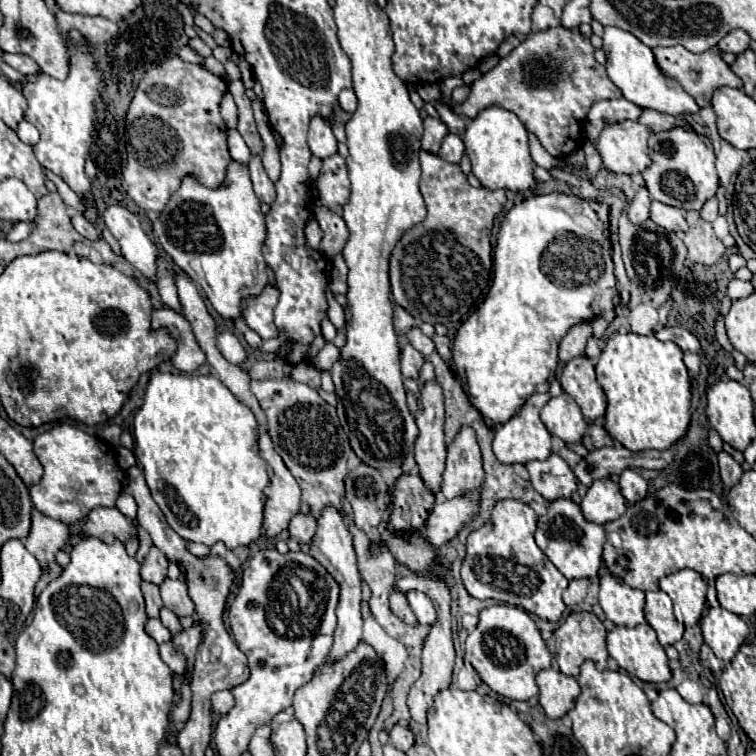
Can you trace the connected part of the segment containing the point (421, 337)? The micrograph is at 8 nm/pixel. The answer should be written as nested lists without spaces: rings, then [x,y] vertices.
[[[420,327],[408,329],[406,337],[408,337],[408,341],[410,341],[422,355],[430,355],[430,353],[434,351],[434,341],[432,341],[430,337],[426,337],[426,335],[420,331]]]

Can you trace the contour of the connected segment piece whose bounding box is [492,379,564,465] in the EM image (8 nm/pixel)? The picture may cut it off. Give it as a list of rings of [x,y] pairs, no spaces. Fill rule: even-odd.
[[[557,379],[550,382],[550,388],[548,393],[534,393],[526,399],[526,403],[522,405],[522,409],[504,425],[500,425],[496,429],[496,435],[494,435],[494,441],[492,441],[492,449],[494,449],[494,455],[500,463],[528,463],[532,459],[540,459],[544,461],[550,451],[552,451],[552,437],[548,433],[548,429],[544,427],[544,423],[540,421],[540,409],[544,407],[544,403],[550,399],[550,397],[556,397],[563,393],[563,389]]]

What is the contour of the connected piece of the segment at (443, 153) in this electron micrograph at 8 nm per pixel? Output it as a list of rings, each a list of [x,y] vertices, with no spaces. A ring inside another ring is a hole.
[[[448,133],[442,141],[442,147],[440,147],[440,153],[438,153],[442,159],[450,161],[450,163],[460,163],[460,157],[464,155],[464,143],[458,135],[452,135]]]

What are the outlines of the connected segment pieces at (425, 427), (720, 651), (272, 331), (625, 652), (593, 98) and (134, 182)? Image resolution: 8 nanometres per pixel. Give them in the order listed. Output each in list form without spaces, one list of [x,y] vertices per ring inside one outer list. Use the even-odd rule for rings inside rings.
[[[436,381],[422,385],[420,403],[422,411],[420,415],[416,415],[420,435],[414,445],[414,455],[424,485],[428,485],[428,489],[432,489],[434,495],[438,495],[440,481],[444,475],[446,445],[444,445],[444,401],[442,389]]]
[[[722,607],[710,609],[706,617],[702,617],[700,627],[702,627],[704,641],[712,647],[714,655],[722,661],[730,661],[750,633],[748,625],[738,615]]]
[[[268,283],[260,295],[248,297],[248,301],[244,301],[242,305],[242,317],[246,325],[252,331],[256,331],[262,339],[270,339],[278,335],[278,329],[272,321],[272,311],[278,303],[278,297],[280,297],[280,289]]]
[[[642,623],[638,627],[616,627],[614,631],[608,633],[608,653],[612,659],[616,659],[616,663],[626,669],[630,675],[638,677],[640,681],[648,681],[648,683],[664,683],[672,679],[672,671],[668,665],[668,657],[664,647],[658,643],[654,629],[648,623]]]
[[[562,25],[548,27],[546,31],[532,31],[520,45],[512,49],[512,53],[500,63],[484,73],[478,81],[472,83],[470,95],[466,97],[464,105],[452,105],[452,101],[446,101],[446,105],[462,117],[476,117],[482,109],[488,109],[492,105],[504,107],[512,111],[526,127],[528,133],[534,133],[540,145],[554,157],[566,157],[568,153],[576,151],[580,147],[580,137],[582,137],[582,123],[588,115],[588,109],[600,101],[600,99],[612,99],[612,97],[622,97],[620,89],[608,81],[606,67],[594,59],[594,47],[588,37],[582,33],[574,33],[570,29],[564,29]]]
[[[172,57],[144,75],[126,117],[128,161],[122,173],[126,193],[136,205],[160,213],[170,195],[180,187],[182,177],[190,173],[198,175],[206,187],[222,183],[230,163],[226,145],[228,127],[220,117],[220,101],[226,89],[228,85],[220,75],[208,71],[204,65],[186,63],[180,57]],[[164,129],[174,133],[176,147],[166,145]]]

